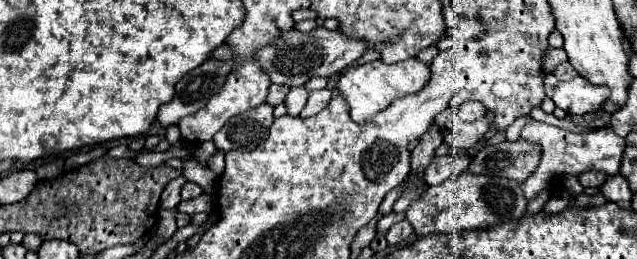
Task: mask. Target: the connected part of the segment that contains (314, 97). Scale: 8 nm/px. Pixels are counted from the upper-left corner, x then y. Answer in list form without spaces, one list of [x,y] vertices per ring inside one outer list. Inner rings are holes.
[[[327,88],[317,90],[317,92],[309,92],[309,100],[307,100],[307,106],[305,106],[301,118],[309,118],[309,116],[315,116],[317,112],[325,110],[329,106],[331,98],[333,98],[333,92],[327,90]]]

